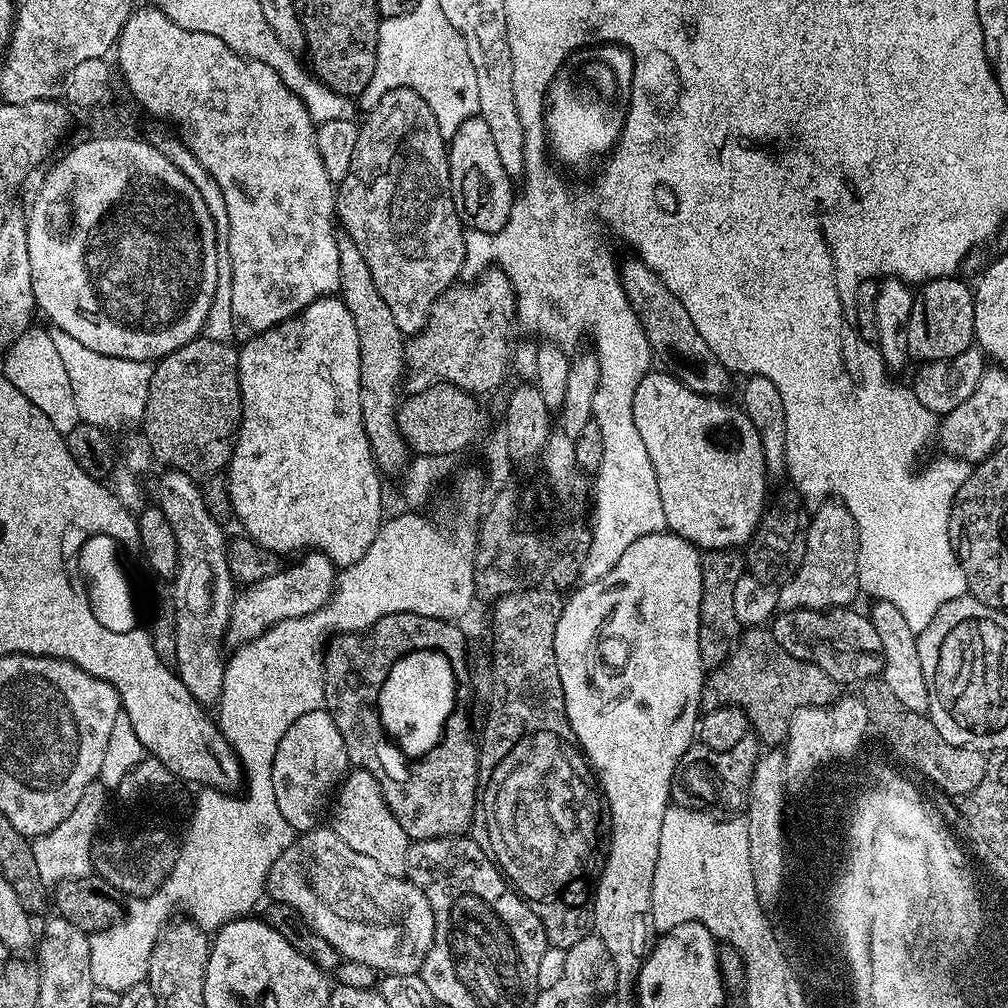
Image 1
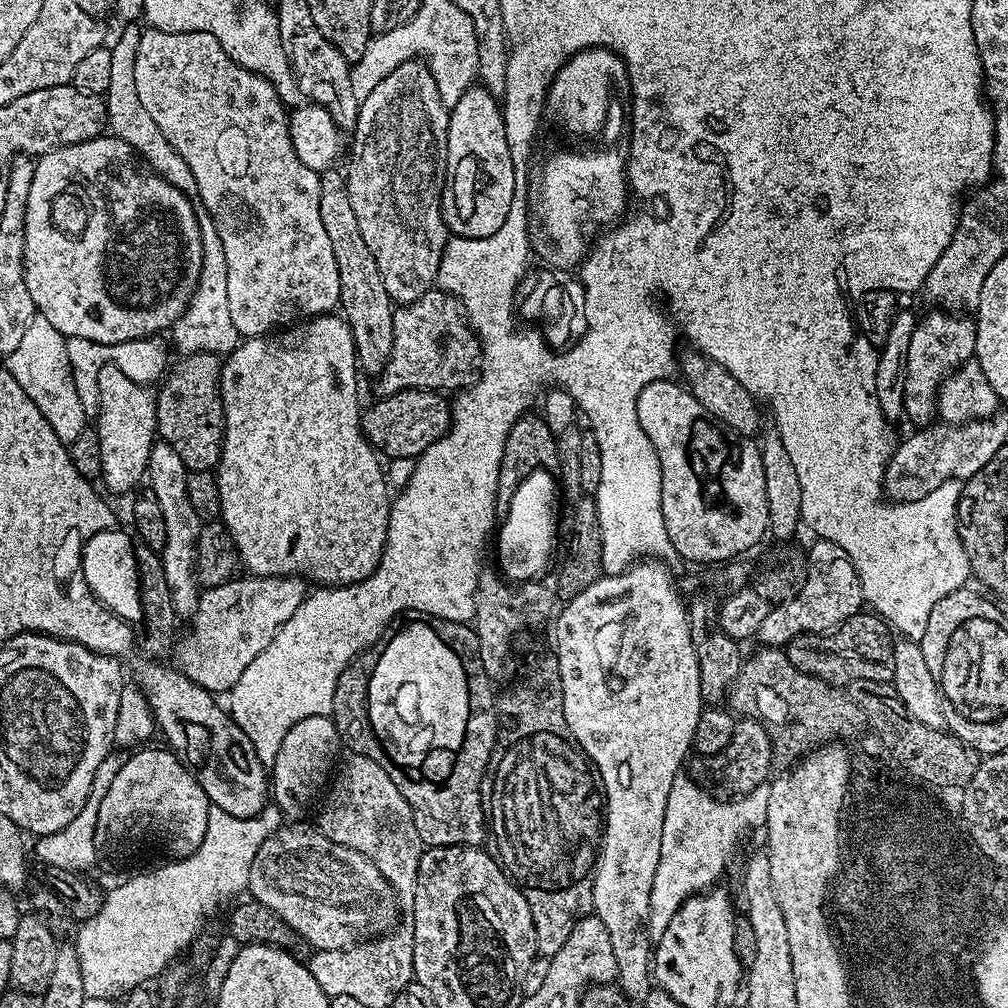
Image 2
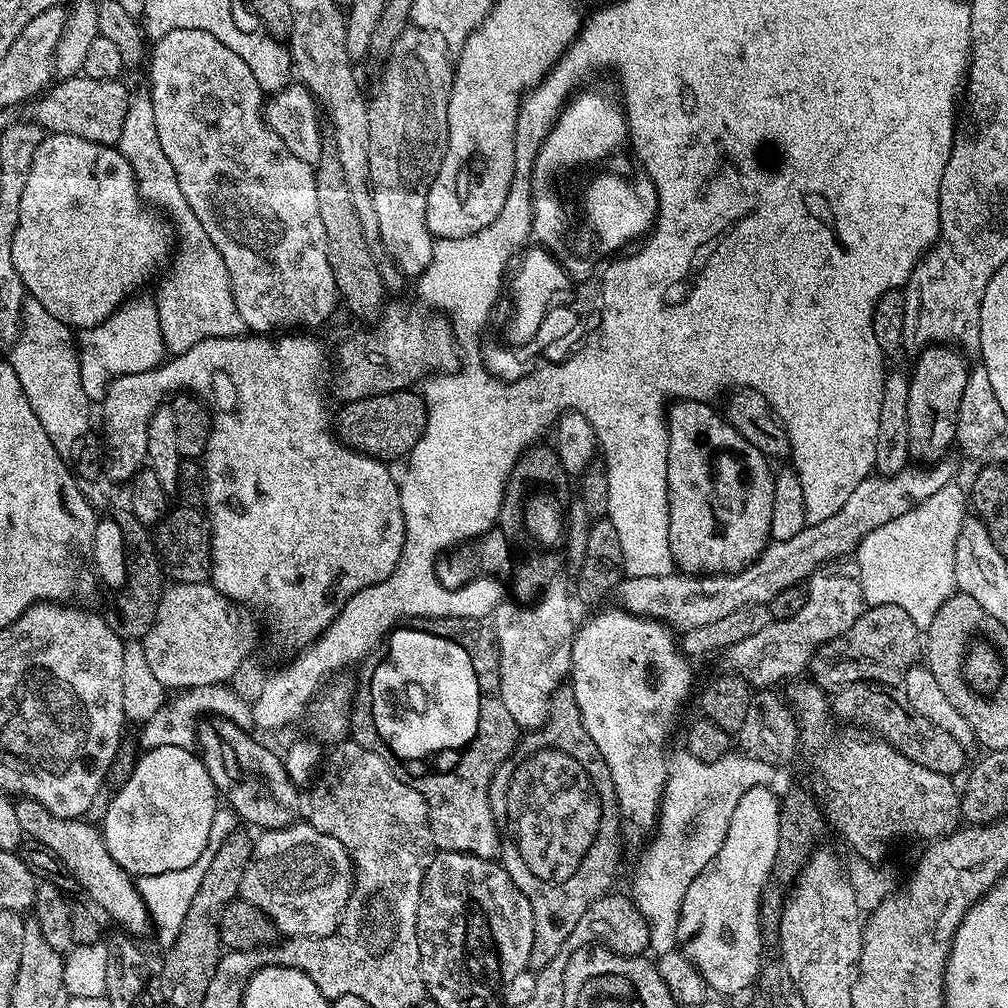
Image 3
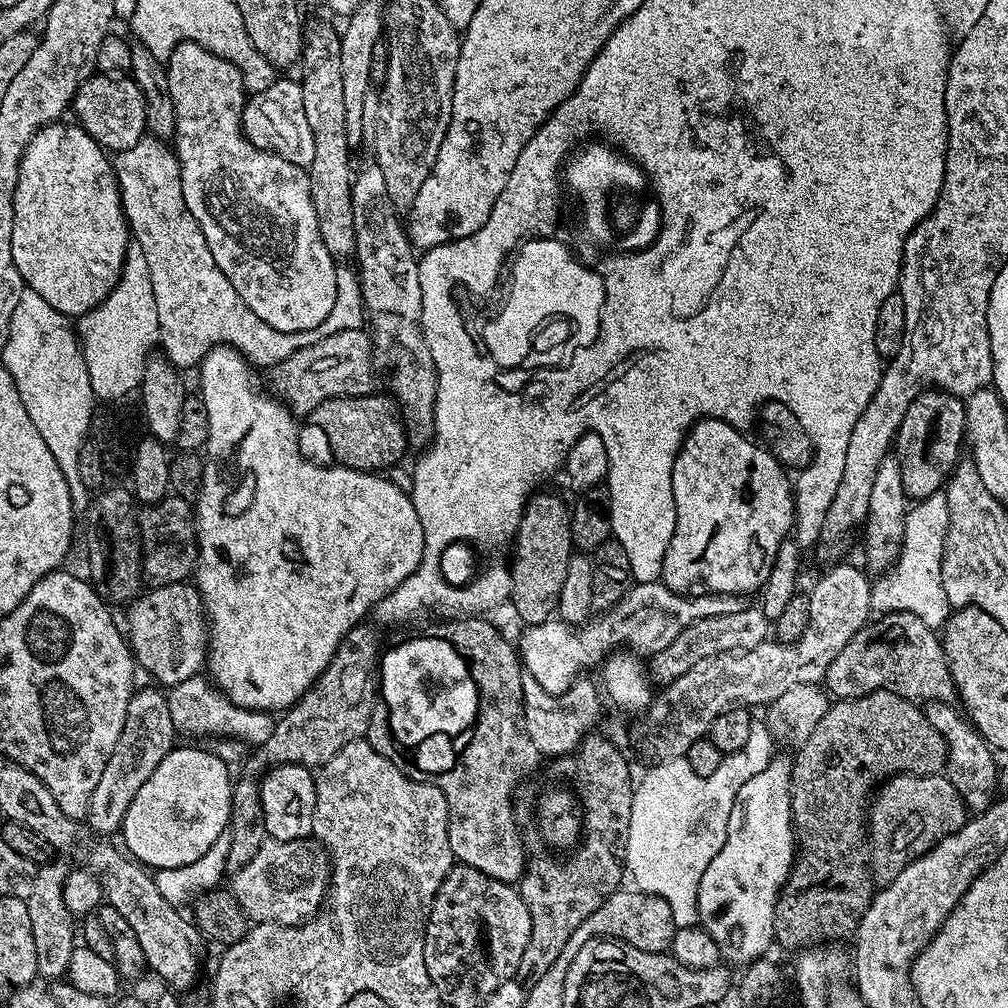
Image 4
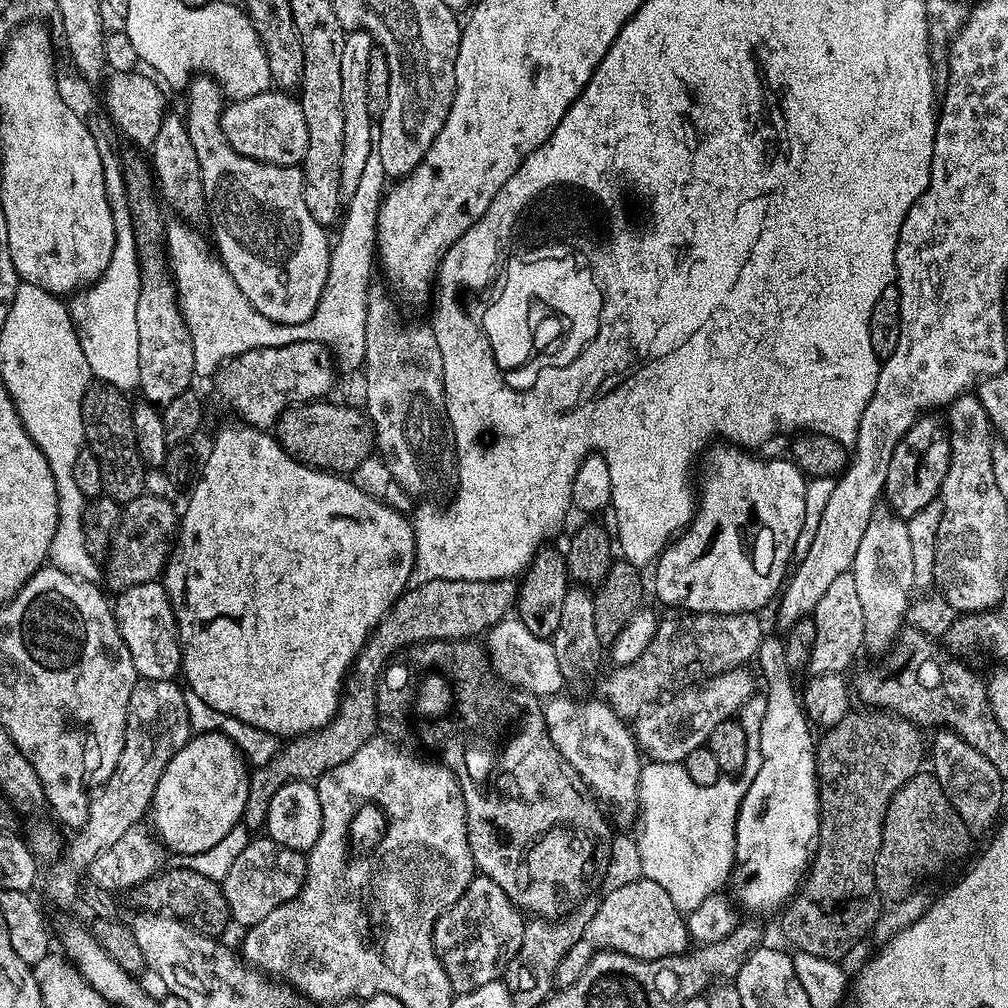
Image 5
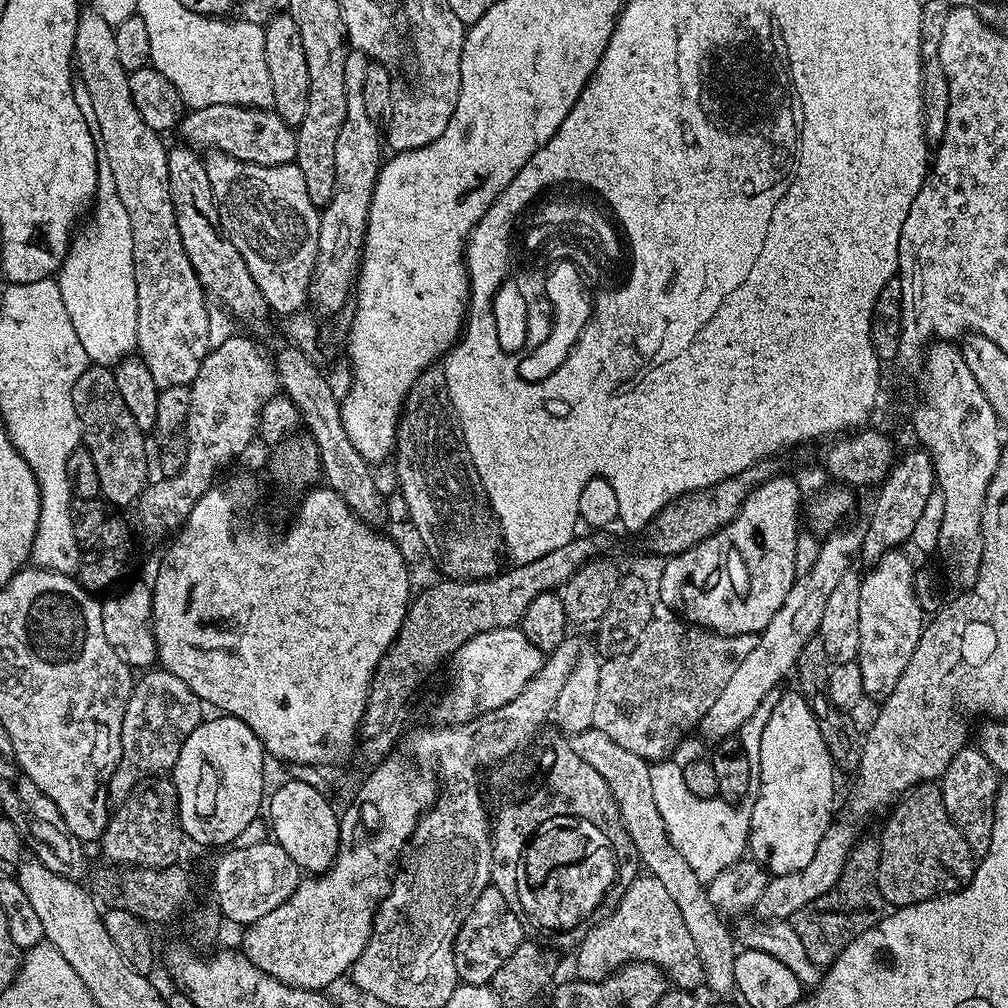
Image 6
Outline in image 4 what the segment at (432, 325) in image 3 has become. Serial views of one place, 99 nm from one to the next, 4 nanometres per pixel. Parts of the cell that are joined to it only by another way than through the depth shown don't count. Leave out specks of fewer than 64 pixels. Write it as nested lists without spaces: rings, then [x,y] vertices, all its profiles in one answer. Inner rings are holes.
[[[364,328],[342,330],[338,334],[330,334],[326,338],[322,338],[322,342],[318,342],[314,346],[306,346],[294,354],[290,354],[290,358],[286,358],[272,367],[270,369],[273,388],[271,388],[271,391],[277,400],[288,405],[293,416],[308,418],[311,417],[315,408],[322,406],[322,402],[326,402],[330,398],[373,395],[377,391],[375,371],[377,372],[374,367],[374,349],[371,335]]]

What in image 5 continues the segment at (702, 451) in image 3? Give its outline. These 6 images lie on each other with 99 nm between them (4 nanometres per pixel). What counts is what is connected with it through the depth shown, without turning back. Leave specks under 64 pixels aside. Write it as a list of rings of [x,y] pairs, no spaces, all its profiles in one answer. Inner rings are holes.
[[[727,442],[713,443],[711,447],[709,447],[707,451],[703,453],[702,464],[704,460],[704,481],[701,482],[700,488],[698,484],[698,503],[695,505],[694,508],[692,523],[689,524],[687,528],[683,529],[683,531],[681,531],[679,535],[677,535],[675,539],[673,539],[671,543],[669,543],[668,547],[664,549],[663,554],[660,555],[659,560],[657,560],[654,565],[654,571],[656,571],[656,596],[658,599],[661,600],[662,603],[669,604],[669,606],[672,608],[688,607],[684,609],[687,609],[687,611],[692,614],[698,612],[709,612],[710,614],[718,614],[719,616],[736,616],[737,614],[739,614],[739,612],[750,612],[756,614],[760,608],[766,606],[767,604],[773,603],[773,601],[777,599],[778,593],[781,591],[782,585],[785,583],[786,577],[789,575],[790,565],[793,563],[796,554],[796,543],[798,542],[798,534],[800,534],[802,531],[802,522],[806,515],[806,490],[808,486],[808,480],[806,479],[804,473],[801,472],[800,467],[798,467],[798,465],[796,464],[793,464],[791,459],[784,458],[784,460],[763,460],[762,457],[756,455],[760,454],[753,454],[751,451],[745,450],[735,444],[730,444]]]

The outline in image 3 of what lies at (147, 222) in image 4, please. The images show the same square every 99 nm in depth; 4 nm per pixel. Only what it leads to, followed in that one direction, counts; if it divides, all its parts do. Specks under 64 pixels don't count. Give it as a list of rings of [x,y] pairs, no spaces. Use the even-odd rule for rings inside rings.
[[[129,111],[118,147],[126,162],[130,162],[141,200],[145,205],[166,214],[178,237],[172,273],[161,282],[160,293],[154,296],[165,349],[172,354],[182,354],[190,350],[190,346],[206,339],[245,335],[242,314],[238,314],[238,306],[234,306],[226,262],[222,262],[218,246],[210,242],[210,234],[202,230],[198,214],[190,210],[190,202],[186,202],[182,186],[178,186],[178,174],[174,174],[174,166],[170,166],[162,150],[162,142],[158,142],[158,130],[151,111]]]

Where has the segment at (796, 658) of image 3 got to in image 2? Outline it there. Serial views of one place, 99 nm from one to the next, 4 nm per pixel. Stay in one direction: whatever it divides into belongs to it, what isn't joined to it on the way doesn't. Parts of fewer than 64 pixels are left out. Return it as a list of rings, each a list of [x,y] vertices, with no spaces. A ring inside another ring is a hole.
[[[817,539],[815,543],[806,552],[806,583],[790,602],[769,607],[758,633],[761,645],[783,649],[795,636],[831,634],[865,607],[860,575],[854,570],[854,562],[850,562],[846,550],[829,540]]]

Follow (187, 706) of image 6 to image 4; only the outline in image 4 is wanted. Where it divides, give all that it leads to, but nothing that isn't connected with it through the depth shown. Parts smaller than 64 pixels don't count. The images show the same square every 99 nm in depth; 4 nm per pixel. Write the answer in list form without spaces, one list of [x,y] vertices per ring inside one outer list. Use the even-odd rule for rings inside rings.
[[[151,687],[144,688],[141,692],[140,689],[133,691],[126,714],[126,725],[130,726],[131,731],[116,743],[116,751],[110,754],[106,770],[102,770],[98,786],[94,786],[86,824],[96,832],[121,831],[126,810],[130,810],[130,802],[134,802],[134,794],[142,790],[142,782],[154,774],[158,762],[162,762],[162,758],[174,747],[172,736],[175,737],[177,731],[171,722],[168,697],[159,687]],[[49,862],[37,867],[34,890],[28,895],[30,910],[30,930],[34,930],[34,954],[38,954],[36,971],[49,982],[56,982],[68,971],[70,954],[78,946],[78,932],[72,929],[73,917],[63,901],[63,888],[70,871],[69,865]],[[76,936],[76,940],[75,940]]]

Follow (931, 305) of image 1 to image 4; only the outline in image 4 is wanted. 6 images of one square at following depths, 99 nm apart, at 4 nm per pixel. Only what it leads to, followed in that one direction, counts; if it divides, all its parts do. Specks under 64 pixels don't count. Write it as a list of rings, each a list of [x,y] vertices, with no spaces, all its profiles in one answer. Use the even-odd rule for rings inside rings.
[[[925,390],[910,402],[906,418],[896,432],[894,454],[902,466],[904,495],[912,502],[923,502],[935,497],[936,491],[945,487],[952,469],[961,459],[960,444],[966,440],[964,423],[965,401],[941,390]]]

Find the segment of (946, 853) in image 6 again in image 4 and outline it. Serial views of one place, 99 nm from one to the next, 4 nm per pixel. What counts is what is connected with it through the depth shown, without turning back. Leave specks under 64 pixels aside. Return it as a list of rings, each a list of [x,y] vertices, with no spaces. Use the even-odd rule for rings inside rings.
[[[947,775],[891,777],[875,793],[866,812],[873,881],[880,886],[894,882],[911,860],[917,860],[942,838],[957,832],[969,816],[964,800]]]

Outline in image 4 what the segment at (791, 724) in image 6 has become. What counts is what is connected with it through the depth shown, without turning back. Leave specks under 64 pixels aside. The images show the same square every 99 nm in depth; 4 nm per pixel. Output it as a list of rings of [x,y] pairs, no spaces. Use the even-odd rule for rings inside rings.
[[[776,754],[762,774],[754,774],[738,790],[730,810],[726,842],[714,854],[714,862],[706,866],[698,886],[699,923],[720,947],[721,957],[729,965],[747,966],[761,959],[774,944],[776,901],[792,873],[797,851],[792,822],[792,760]]]

